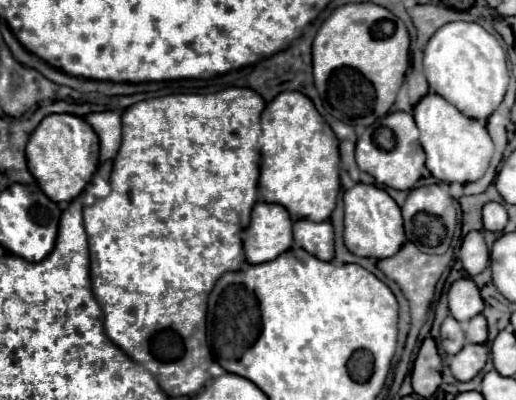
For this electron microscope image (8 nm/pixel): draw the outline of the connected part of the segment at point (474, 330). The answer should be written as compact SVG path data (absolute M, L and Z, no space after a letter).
M481 314L475 316L475 318L471 318L463 326L465 326L465 340L467 342L471 342L471 344L483 344L487 340L487 320Z

